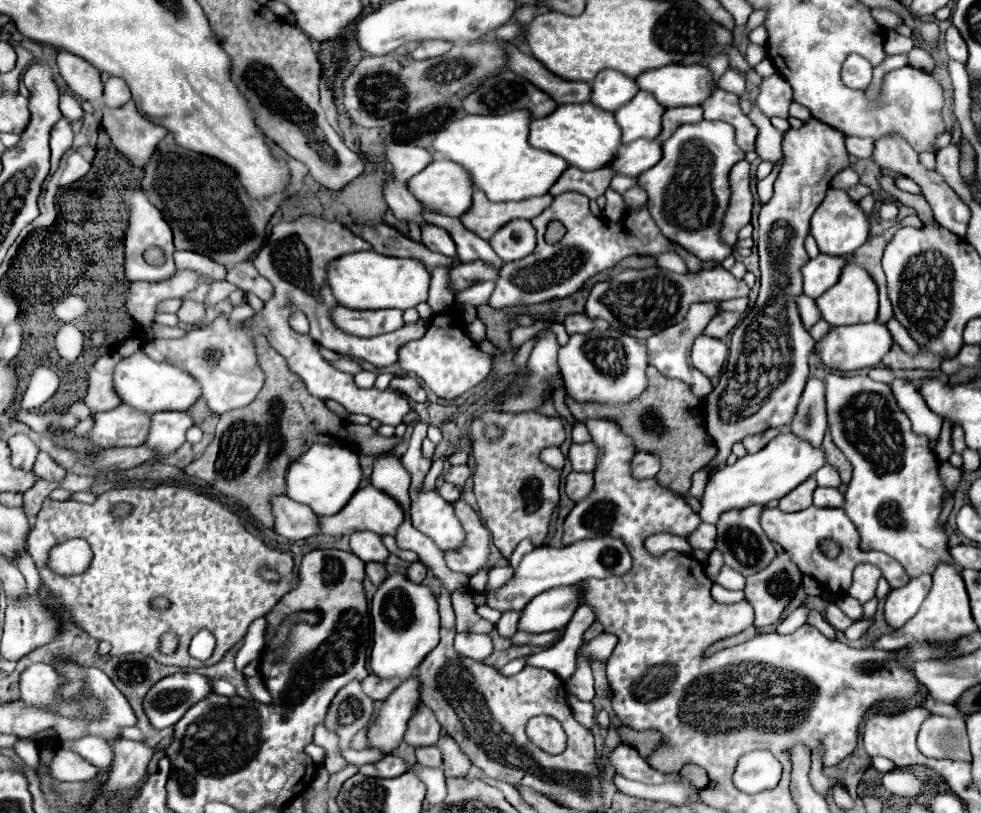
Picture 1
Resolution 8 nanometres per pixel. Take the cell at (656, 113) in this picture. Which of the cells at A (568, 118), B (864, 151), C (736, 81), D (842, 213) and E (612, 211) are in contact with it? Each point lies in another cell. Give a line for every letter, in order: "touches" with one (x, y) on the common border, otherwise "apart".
A: touches (620, 127)
B: apart
C: apart
D: apart
E: apart

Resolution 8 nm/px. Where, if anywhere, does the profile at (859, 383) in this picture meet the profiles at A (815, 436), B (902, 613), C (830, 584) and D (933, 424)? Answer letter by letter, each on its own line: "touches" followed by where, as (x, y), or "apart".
A: touches (824, 404)
B: touches (921, 574)
C: touches (874, 550)
D: touches (907, 415)

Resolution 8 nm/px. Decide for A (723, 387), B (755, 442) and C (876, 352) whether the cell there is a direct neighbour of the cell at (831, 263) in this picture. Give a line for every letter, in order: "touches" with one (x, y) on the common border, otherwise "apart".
A: touches (801, 274)
B: apart
C: apart

